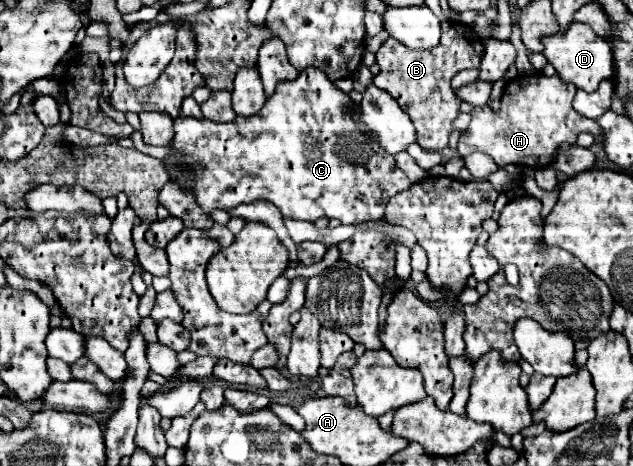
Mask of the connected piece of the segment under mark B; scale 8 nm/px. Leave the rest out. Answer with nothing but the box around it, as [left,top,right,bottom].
[374,20,484,150]

